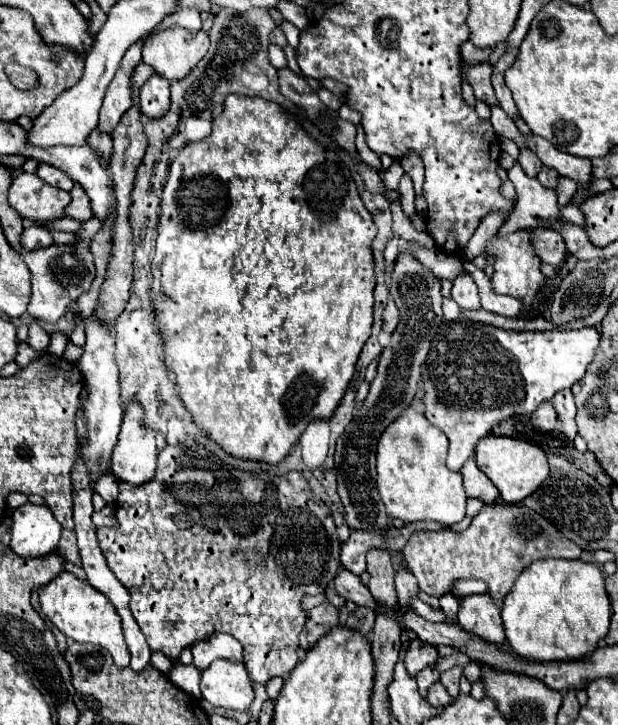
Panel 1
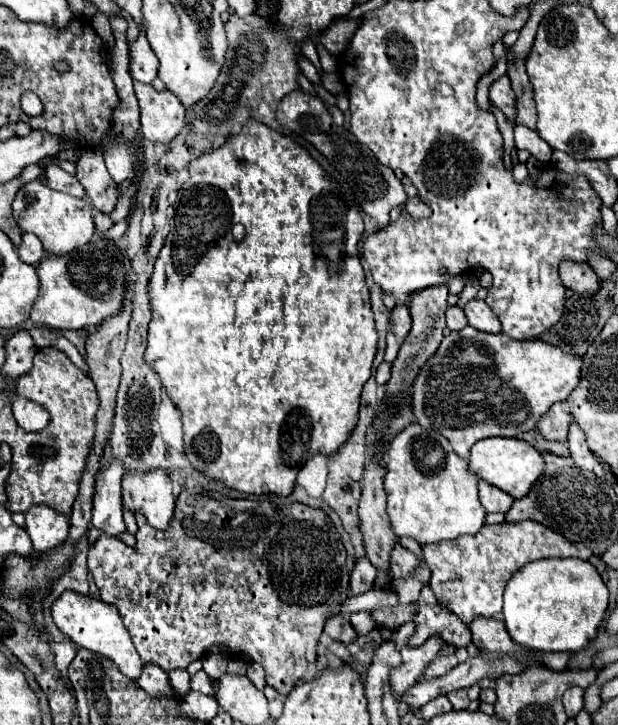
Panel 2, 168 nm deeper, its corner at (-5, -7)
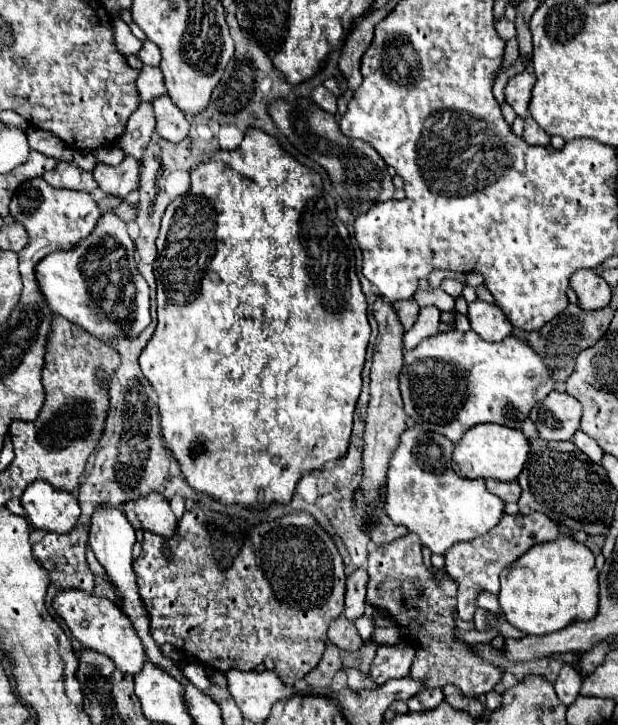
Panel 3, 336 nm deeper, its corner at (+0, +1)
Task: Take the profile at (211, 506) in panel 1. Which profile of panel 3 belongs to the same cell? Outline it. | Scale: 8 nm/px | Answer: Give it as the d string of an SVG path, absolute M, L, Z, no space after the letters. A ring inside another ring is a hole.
M291 512L273 520L271 538L265 526L267 524L255 528L245 526L239 532L227 532L213 520L183 516L171 538L161 538L149 530L143 532L143 552L133 560L133 572L157 646L169 642L183 654L195 656L203 664L211 664L219 670L253 670L255 666L249 664L249 658L253 660L259 650L259 664L263 664L265 656L271 656L277 676L285 686L293 686L295 680L317 666L325 650L327 626L331 618L343 612L343 558L329 532L307 512ZM257 528L265 528L265 532ZM253 532L259 534L257 544ZM261 532L265 538L261 538Z

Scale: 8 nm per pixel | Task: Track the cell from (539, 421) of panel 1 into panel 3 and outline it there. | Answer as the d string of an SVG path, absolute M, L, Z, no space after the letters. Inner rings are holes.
M551 392L529 416L545 440L569 440L579 428L581 406L567 392Z

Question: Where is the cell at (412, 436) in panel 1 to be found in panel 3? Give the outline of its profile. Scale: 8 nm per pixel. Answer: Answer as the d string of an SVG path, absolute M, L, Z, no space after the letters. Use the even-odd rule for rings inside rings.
M415 424L403 432L401 444L389 462L385 512L395 524L401 524L409 532L417 534L433 554L445 554L451 544L485 534L503 514L503 502L487 492L485 480L467 480L455 474L451 464L453 450L455 444L451 444L451 440L441 434L435 434L435 440L431 440L429 434ZM421 442L427 442L431 450L435 446L435 456L427 458L427 466L421 466L415 454L415 448Z

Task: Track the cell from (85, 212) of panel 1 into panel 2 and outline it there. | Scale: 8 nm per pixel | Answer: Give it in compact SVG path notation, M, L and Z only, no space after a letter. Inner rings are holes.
M100 150L84 152L76 164L76 178L86 190L86 198L92 200L92 206L100 212L110 214L118 202L120 190L112 176L106 170Z

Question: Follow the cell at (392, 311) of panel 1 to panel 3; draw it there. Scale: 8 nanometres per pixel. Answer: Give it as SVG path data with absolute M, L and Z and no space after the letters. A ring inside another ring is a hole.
M399 300L393 304L393 310L399 316L405 330L409 330L419 316L419 304L415 300Z

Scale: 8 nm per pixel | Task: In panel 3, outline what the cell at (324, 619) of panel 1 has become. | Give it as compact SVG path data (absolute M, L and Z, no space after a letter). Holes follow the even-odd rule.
M337 616L327 630L329 640L339 648L339 650L359 650L363 646L363 640L355 628L355 624L351 620L347 620L345 616Z

